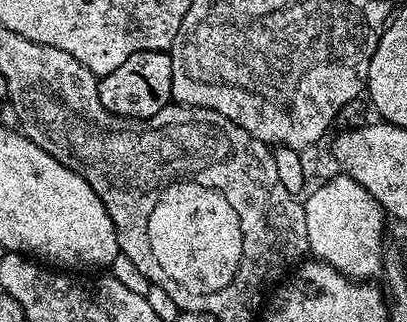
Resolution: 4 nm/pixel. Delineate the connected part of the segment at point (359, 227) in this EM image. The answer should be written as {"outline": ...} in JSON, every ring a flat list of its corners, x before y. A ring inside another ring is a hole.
{"outline":[[320,146,304,147,301,150,303,177,310,188,304,196,307,217,307,241,314,260,329,263,350,277,377,277,381,273,381,253,386,250,385,222,387,216,381,206,350,175,335,172,328,150,320,151],[329,179,326,183,321,183],[309,195,309,196,308,196],[374,275,374,276,373,276]]}

